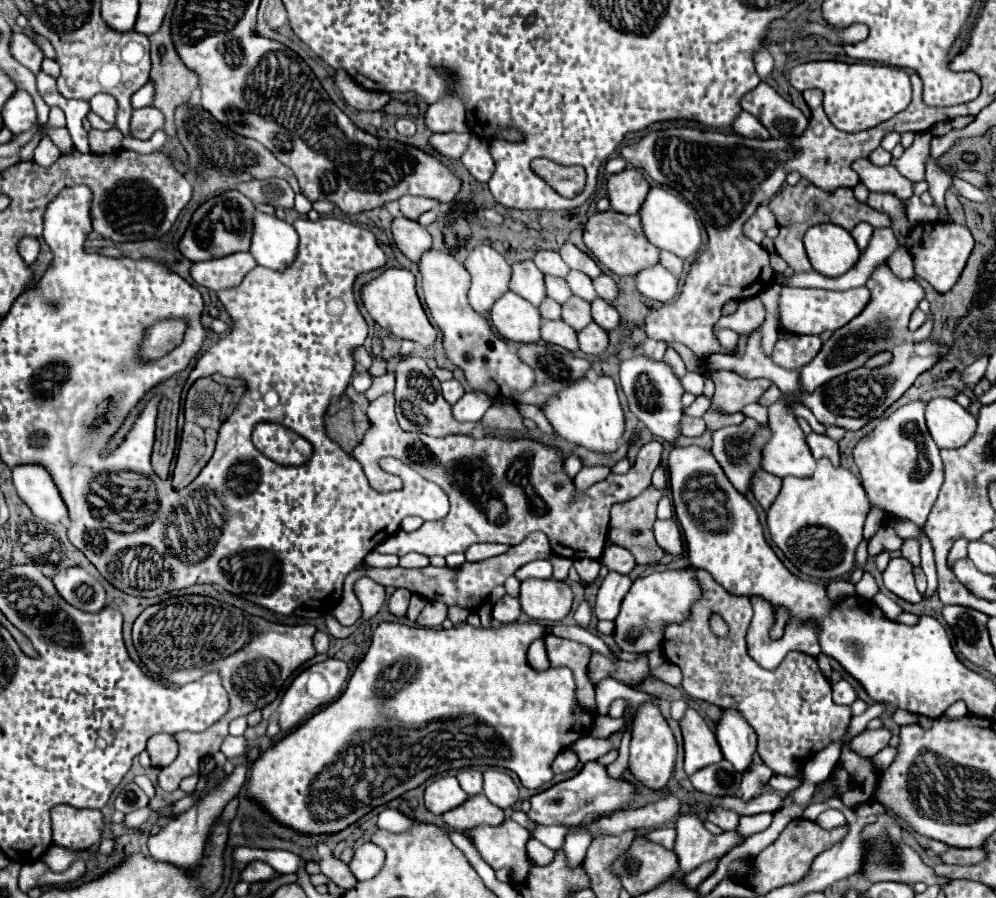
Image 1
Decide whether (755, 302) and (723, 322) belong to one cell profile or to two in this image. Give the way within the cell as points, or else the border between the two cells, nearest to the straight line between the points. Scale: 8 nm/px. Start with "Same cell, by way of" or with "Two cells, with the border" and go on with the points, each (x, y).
Same cell, by way of (741, 310), (733, 321)

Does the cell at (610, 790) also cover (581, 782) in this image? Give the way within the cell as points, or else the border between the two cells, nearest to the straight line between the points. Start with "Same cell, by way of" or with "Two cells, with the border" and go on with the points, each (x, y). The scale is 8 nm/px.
Same cell, by way of (596, 784)

